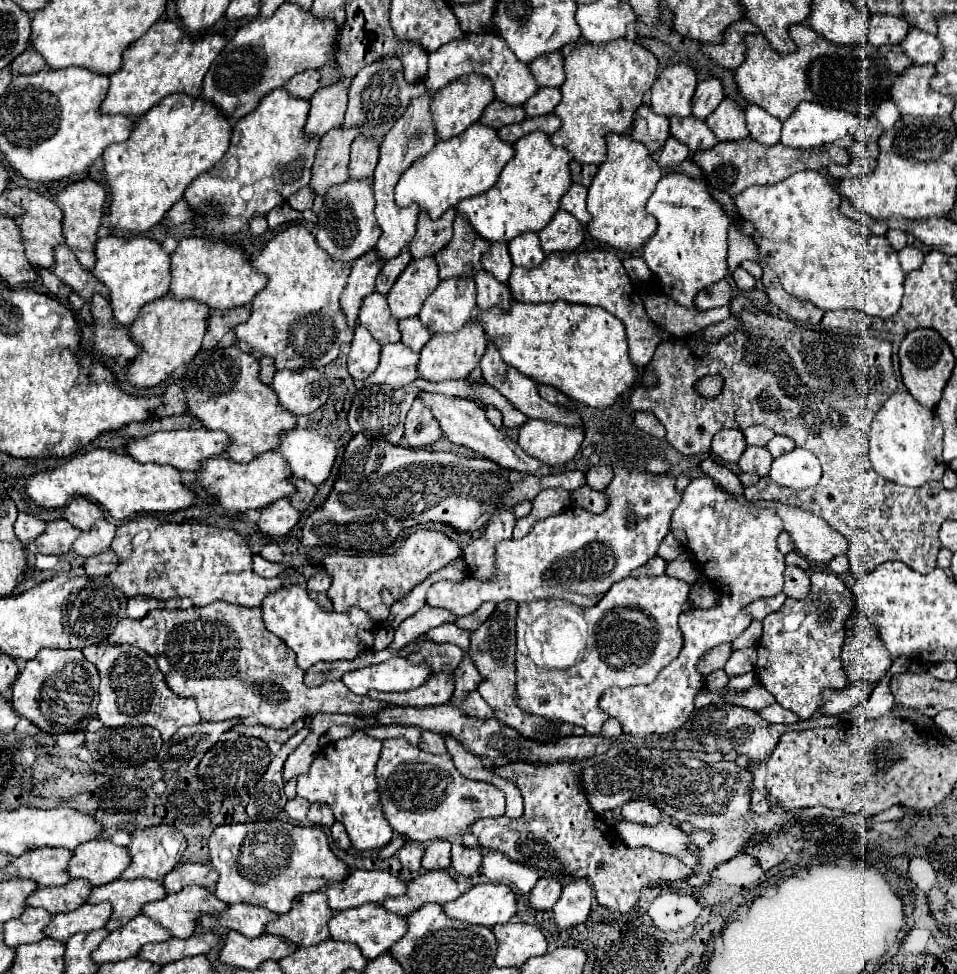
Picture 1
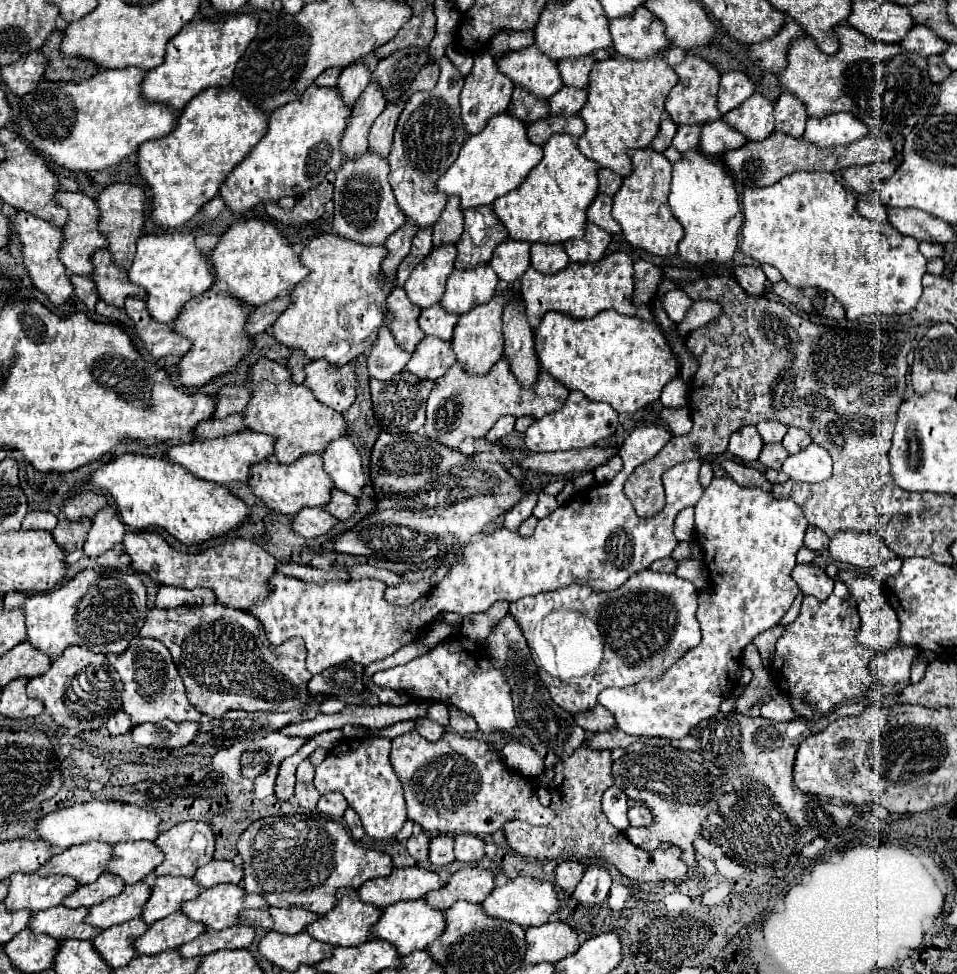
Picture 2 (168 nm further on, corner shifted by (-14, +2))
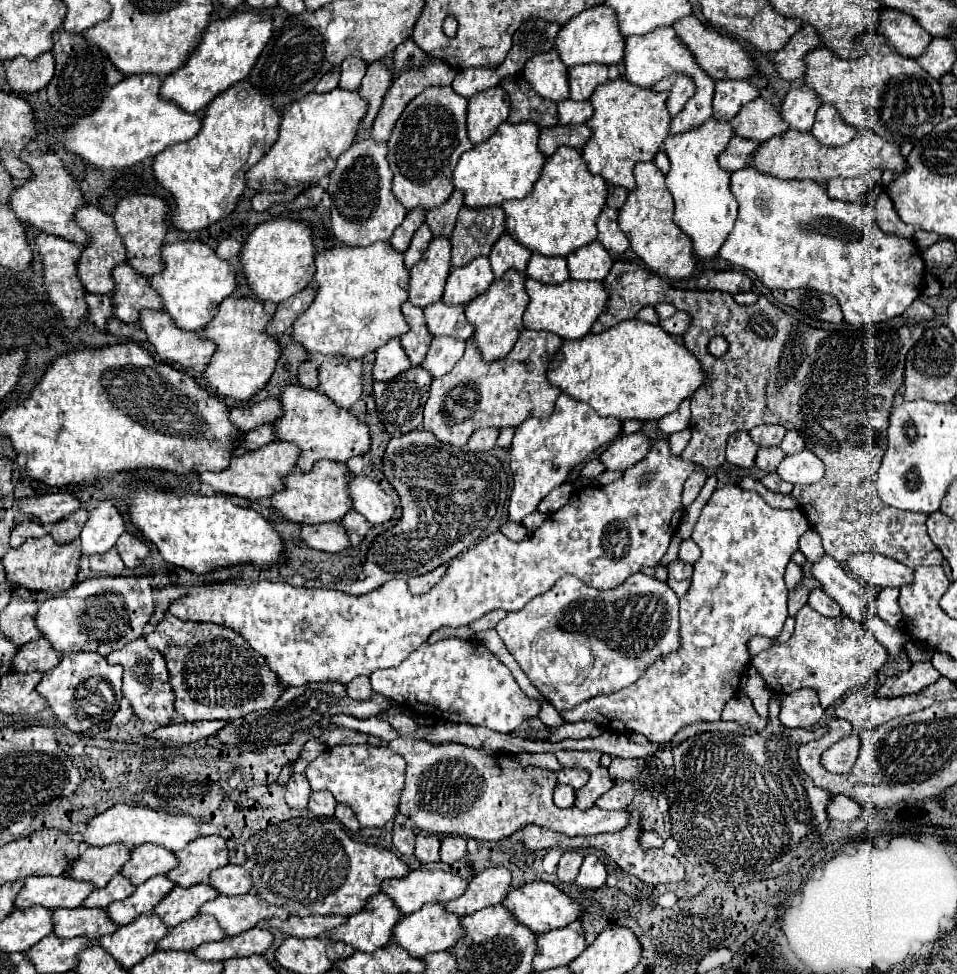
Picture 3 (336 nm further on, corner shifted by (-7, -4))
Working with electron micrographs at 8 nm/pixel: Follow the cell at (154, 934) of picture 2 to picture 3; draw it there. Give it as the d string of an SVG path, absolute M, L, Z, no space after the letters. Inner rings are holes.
M197 916L171 928L169 934L159 942L159 950L193 950L205 942L221 942L225 938L227 934L221 930L215 918Z

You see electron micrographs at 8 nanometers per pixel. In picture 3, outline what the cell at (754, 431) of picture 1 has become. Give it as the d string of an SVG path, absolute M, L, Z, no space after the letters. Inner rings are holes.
M763 424L763 426L755 426L749 434L751 434L753 442L759 444L759 446L777 446L777 444L781 444L785 432L787 430L783 426L779 426L779 424L773 424L773 426Z

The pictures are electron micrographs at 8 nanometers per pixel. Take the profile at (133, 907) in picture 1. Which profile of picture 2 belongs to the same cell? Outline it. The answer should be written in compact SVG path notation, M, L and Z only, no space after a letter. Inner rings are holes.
M148 874L144 882L150 888L150 898L140 914L140 918L146 920L146 924L152 924L160 918L178 912L182 902L192 900L202 892L202 888L192 878L184 878L184 876L178 878L178 876Z

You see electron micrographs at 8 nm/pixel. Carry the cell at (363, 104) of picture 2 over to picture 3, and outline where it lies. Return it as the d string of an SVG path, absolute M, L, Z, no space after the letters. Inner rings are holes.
M375 60L367 66L367 74L363 76L359 94L363 94L363 98L369 102L369 112L367 112L365 120L361 122L361 128L369 128L373 124L373 120L381 108L383 96L391 86L391 80L393 80L393 74L385 64L381 64L381 60Z

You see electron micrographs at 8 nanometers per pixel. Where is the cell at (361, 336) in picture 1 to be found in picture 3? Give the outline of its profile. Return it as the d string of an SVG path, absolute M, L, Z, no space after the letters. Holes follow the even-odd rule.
M391 338L387 344L383 344L377 350L373 378L375 380L391 380L409 368L411 368L411 360L407 358L399 338Z

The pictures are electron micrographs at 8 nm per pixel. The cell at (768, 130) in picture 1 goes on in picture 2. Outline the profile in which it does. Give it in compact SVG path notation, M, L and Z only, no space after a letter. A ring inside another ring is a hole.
M782 92L774 104L774 120L776 120L774 130L800 138L808 120L806 106L796 96Z

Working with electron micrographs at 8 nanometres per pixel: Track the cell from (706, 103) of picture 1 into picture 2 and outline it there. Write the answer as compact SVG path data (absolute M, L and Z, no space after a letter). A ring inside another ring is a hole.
M742 72L722 74L720 90L718 90L718 110L720 110L720 114L726 114L732 108L740 106L754 92L756 92L756 88L746 74L742 74Z

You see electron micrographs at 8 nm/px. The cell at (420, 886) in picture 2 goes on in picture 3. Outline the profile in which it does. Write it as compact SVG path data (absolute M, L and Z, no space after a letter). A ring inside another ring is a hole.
M413 870L405 878L383 882L383 892L395 900L403 914L419 910L427 902L449 902L467 890L467 878L457 872L443 870Z

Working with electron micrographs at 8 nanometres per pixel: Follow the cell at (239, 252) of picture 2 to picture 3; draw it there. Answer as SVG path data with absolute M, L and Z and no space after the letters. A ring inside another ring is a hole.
M273 218L259 224L241 250L241 264L249 286L263 302L285 302L293 294L307 288L315 274L315 242L311 228L293 218Z

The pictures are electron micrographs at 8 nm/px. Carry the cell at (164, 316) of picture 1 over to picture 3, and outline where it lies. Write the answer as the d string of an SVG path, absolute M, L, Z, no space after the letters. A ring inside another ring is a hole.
M229 296L221 302L213 322L203 328L205 338L217 344L217 352L213 354L209 366L203 372L203 378L213 394L247 402L267 386L281 358L279 342L265 332L267 322L271 322L271 318L273 312L269 312L267 306L255 298Z

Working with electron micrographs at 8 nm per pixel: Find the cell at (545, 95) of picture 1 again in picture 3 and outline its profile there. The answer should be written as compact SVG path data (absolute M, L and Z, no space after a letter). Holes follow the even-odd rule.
M571 98L567 100L561 100L557 104L557 110L559 110L559 122L561 124L567 124L567 126L575 126L575 124L585 124L591 114L593 114L593 106L591 102L575 102Z

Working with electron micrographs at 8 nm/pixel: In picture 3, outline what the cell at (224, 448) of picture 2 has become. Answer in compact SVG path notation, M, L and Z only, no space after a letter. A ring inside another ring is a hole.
M277 440L277 442L263 446L261 450L247 452L243 456L233 456L231 466L225 472L201 472L199 478L201 478L201 482L211 484L221 494L241 496L247 500L271 498L271 494L277 494L285 488L283 476L293 472L293 468L297 466L297 458L299 458L299 448L295 444Z

